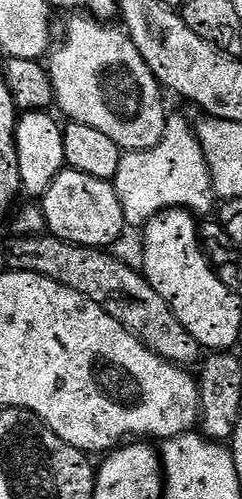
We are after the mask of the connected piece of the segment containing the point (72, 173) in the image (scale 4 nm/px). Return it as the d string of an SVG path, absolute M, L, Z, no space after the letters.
M69 166L48 186L46 195L41 197L40 207L49 235L69 244L79 244L85 248L113 249L113 244L128 228L120 198L109 180L92 178L92 174L77 172Z

